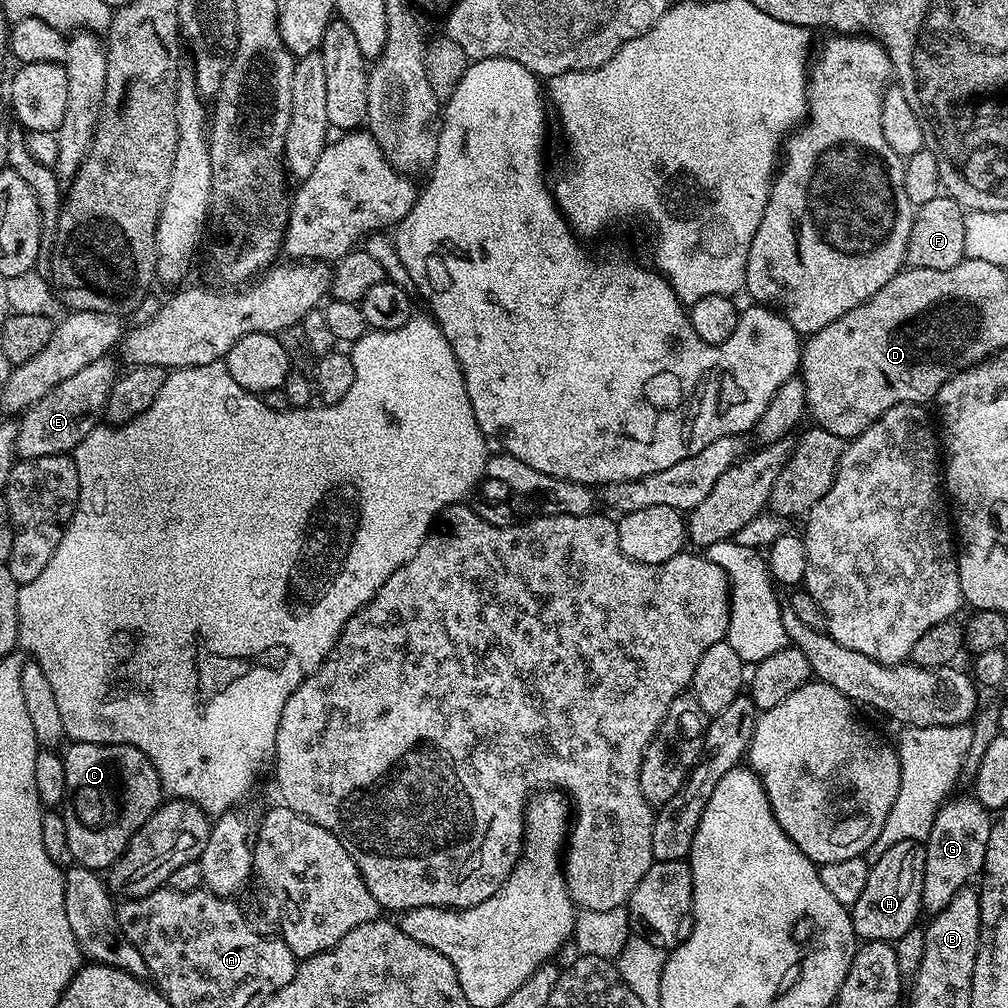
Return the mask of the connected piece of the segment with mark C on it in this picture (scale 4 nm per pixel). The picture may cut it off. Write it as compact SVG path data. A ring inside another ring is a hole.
M81 740L69 743L63 749L66 770L66 794L62 815L66 822L66 838L70 841L70 854L81 868L107 870L128 849L130 838L156 813L162 803L160 779L142 750L129 744L91 744Z

